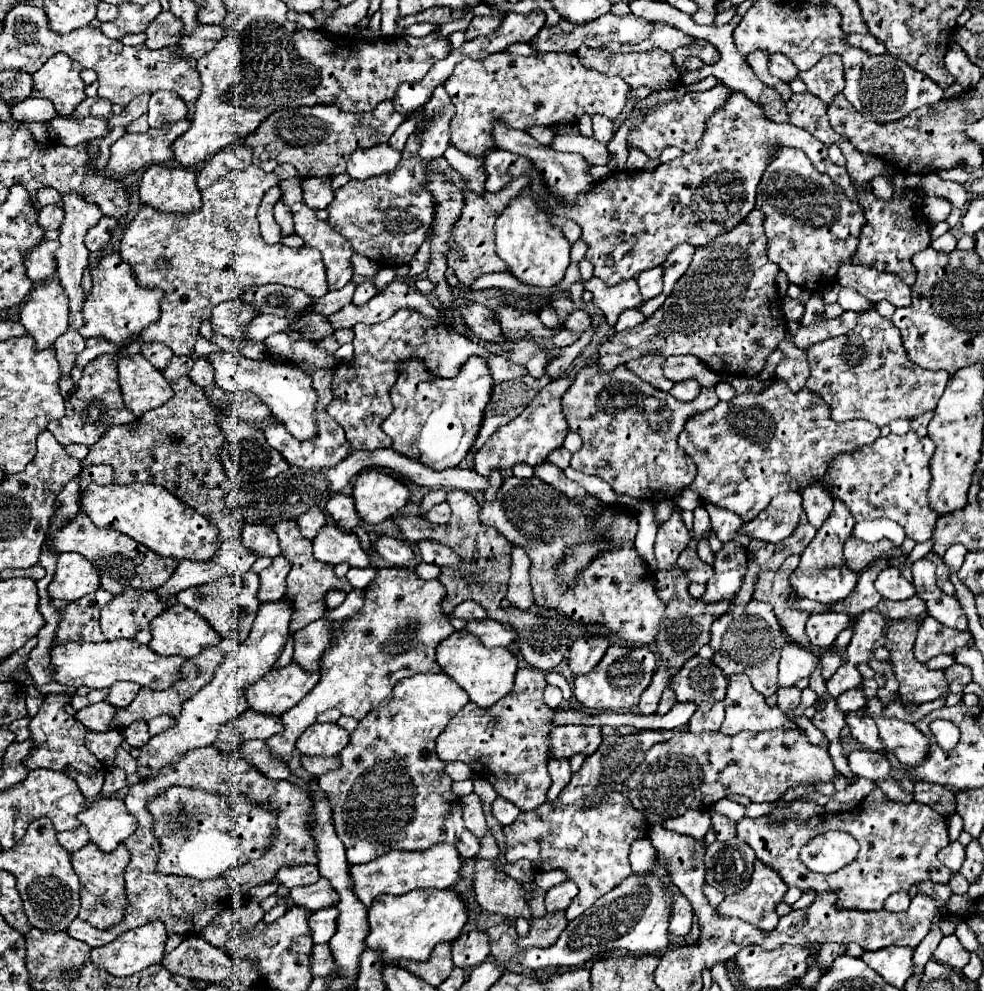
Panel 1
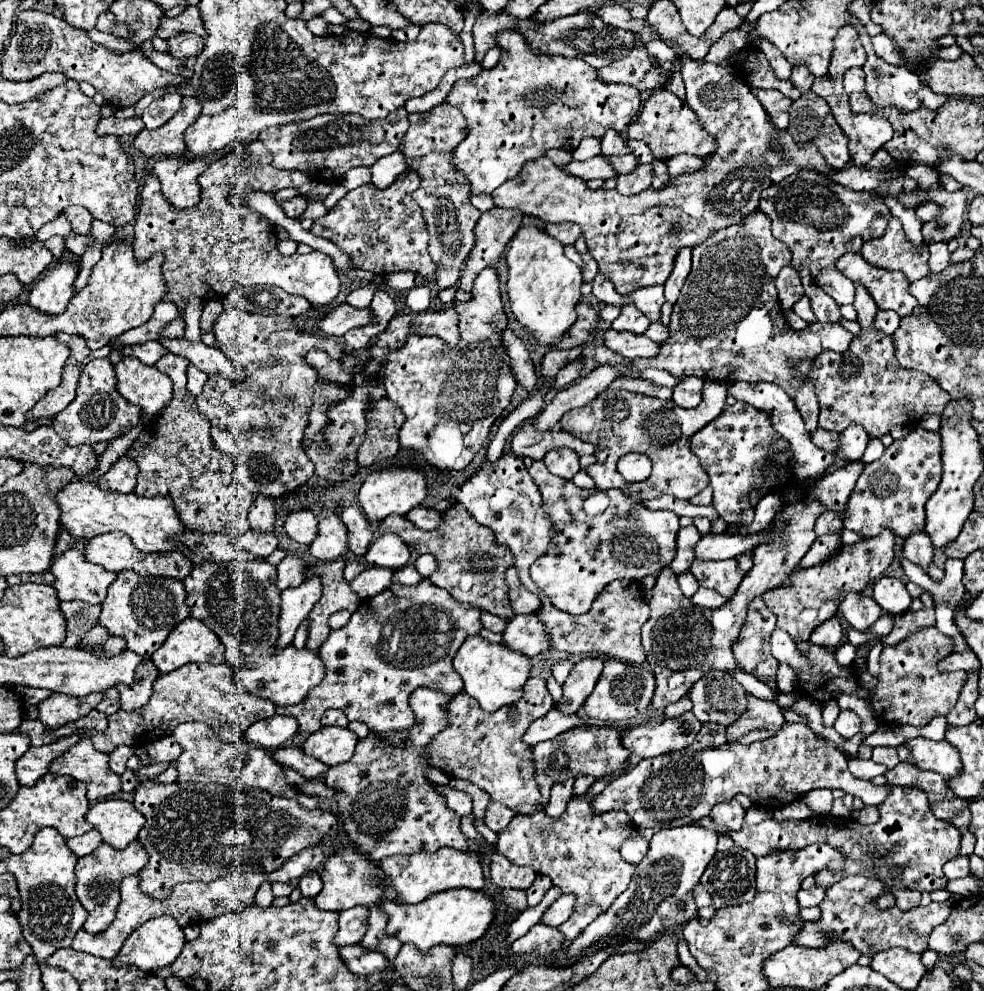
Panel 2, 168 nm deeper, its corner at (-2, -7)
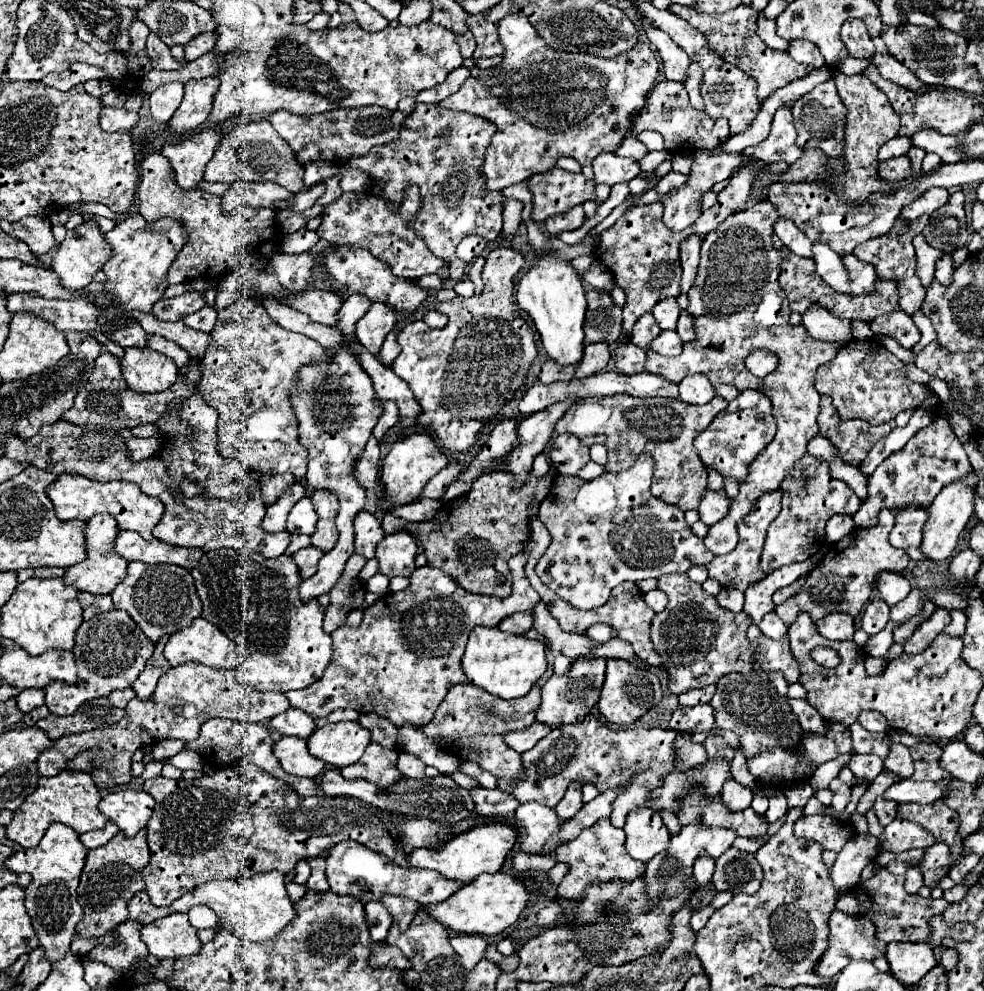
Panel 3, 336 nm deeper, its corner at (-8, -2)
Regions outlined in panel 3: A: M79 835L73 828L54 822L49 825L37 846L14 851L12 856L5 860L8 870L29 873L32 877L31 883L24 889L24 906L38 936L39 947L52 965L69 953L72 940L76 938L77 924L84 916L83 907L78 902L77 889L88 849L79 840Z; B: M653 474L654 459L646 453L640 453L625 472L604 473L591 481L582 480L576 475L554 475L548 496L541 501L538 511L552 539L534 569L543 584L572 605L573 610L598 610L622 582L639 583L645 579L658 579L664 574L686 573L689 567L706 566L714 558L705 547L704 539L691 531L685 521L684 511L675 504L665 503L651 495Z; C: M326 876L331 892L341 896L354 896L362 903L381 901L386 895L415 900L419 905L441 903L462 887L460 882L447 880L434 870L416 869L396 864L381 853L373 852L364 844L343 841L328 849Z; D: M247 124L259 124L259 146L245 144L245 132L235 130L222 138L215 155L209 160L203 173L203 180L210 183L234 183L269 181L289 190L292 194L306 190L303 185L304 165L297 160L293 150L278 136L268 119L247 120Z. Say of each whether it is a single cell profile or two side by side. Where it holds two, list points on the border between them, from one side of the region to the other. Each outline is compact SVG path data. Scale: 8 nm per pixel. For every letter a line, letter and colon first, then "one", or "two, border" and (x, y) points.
A: one
B: one
C: one
D: one

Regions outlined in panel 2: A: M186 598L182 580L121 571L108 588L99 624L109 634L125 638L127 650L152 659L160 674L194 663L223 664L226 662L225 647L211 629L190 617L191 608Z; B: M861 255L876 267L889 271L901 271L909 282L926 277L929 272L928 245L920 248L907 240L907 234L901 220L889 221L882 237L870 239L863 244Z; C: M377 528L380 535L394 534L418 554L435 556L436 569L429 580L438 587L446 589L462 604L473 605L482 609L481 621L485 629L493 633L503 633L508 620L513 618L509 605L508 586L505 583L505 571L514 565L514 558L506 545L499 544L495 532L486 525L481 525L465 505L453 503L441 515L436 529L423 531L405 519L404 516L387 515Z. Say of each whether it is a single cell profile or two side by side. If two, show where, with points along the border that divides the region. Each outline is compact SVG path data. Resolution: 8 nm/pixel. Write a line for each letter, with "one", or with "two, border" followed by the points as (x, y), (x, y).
A: two, border (189, 617), (185, 618), (166, 637), (150, 655), (150, 658)
B: one
C: two, border (482, 611), (486, 610), (503, 616), (507, 620)

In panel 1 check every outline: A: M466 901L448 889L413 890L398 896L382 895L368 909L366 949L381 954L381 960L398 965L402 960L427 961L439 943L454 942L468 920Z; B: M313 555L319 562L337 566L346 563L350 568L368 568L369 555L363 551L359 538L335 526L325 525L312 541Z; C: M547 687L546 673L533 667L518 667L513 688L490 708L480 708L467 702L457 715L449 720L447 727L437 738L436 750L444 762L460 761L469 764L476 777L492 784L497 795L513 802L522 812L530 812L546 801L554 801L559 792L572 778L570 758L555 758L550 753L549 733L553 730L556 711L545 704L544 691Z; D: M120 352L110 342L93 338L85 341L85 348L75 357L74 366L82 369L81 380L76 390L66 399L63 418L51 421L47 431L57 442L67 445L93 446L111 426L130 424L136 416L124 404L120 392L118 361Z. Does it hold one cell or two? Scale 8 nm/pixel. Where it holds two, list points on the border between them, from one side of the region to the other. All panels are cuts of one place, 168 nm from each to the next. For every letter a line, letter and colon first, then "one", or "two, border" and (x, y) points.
A: one
B: one
C: two, border (550, 755), (547, 760), (549, 787), (545, 795), (546, 800)
D: two, border (116, 356), (111, 353), (103, 353), (91, 359), (81, 368)

